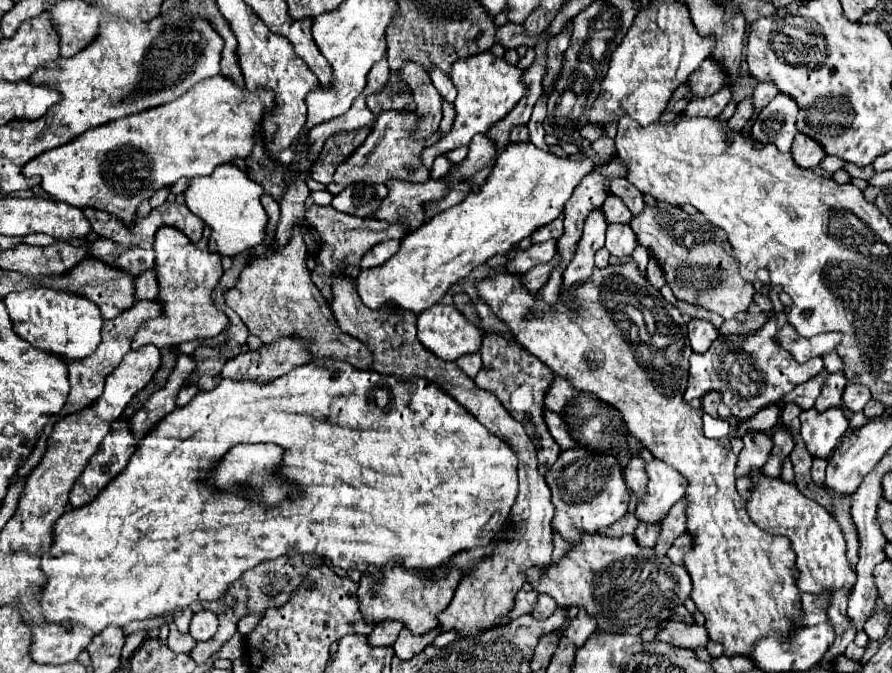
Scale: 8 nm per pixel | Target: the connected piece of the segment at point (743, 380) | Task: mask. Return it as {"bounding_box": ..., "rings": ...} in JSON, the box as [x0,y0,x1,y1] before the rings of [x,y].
{"bounding_box":[684,334,824,420],"rings":[[[748,334],[748,336],[726,336],[718,338],[706,354],[690,356],[690,378],[688,390],[684,394],[684,402],[694,398],[702,398],[706,392],[720,392],[724,404],[732,410],[732,416],[738,420],[748,420],[758,410],[770,404],[778,404],[784,394],[794,390],[798,384],[818,376],[824,364],[818,356],[816,362],[810,360],[806,364],[798,364],[792,354],[780,348],[774,342],[774,336],[764,334]]]}

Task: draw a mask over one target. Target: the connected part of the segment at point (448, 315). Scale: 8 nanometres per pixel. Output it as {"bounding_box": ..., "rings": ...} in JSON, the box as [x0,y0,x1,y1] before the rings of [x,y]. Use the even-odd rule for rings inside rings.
{"bounding_box":[418,304,482,362],"rings":[[[434,304],[430,310],[424,310],[418,318],[418,340],[420,340],[420,344],[424,344],[432,354],[436,354],[442,360],[454,362],[464,354],[478,352],[480,350],[480,338],[482,338],[480,328],[476,328],[472,322],[468,322],[464,318],[464,314],[460,314],[454,306]]]}

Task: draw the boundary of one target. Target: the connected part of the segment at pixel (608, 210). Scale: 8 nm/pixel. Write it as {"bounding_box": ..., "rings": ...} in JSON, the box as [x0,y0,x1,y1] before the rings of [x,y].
{"bounding_box":[602,194,632,224],"rings":[[[614,194],[606,198],[602,208],[608,224],[628,224],[632,220],[632,212],[624,206],[624,202],[620,202],[620,198],[614,198]]]}

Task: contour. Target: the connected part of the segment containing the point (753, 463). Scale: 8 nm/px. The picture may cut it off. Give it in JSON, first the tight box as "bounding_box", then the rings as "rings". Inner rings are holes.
{"bounding_box":[736,434,772,478],"rings":[[[746,434],[744,436],[744,448],[738,454],[738,466],[736,466],[736,478],[748,476],[752,470],[758,470],[766,464],[772,450],[772,436],[770,434]]]}

